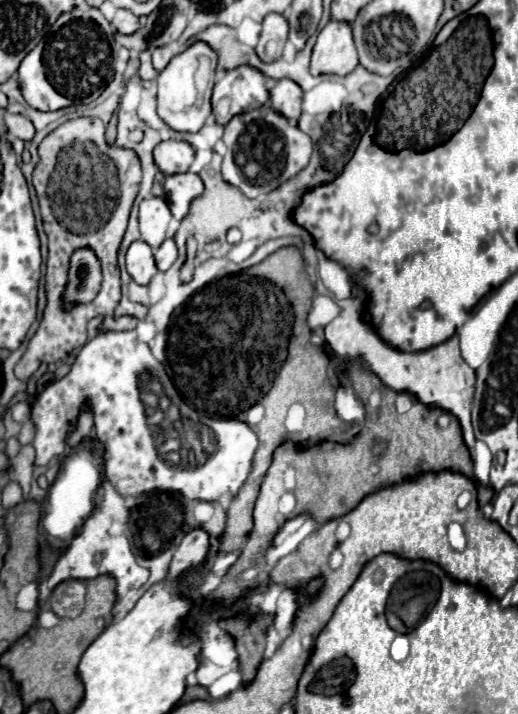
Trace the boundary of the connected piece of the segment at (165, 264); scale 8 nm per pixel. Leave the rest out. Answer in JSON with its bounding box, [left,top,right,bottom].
[154,237,178,271]

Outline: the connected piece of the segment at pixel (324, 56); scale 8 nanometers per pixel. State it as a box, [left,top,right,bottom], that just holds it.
[312,19,358,75]

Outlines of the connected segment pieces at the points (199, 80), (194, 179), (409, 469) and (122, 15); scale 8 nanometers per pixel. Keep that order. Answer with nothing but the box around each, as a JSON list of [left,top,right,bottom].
[[158,41,216,133],[166,173,204,221],[206,357,474,603],[112,9,140,35]]

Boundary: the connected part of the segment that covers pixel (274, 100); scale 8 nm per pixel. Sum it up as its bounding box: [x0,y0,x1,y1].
[270,79,302,119]

